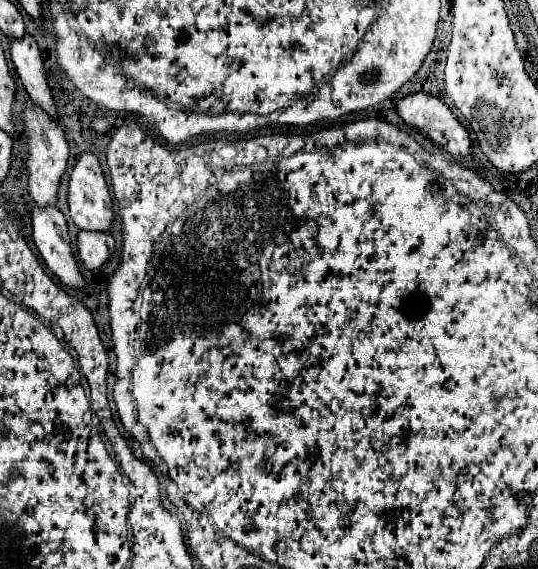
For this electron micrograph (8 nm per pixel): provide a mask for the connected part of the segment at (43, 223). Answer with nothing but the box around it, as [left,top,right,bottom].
[32,208,86,290]

